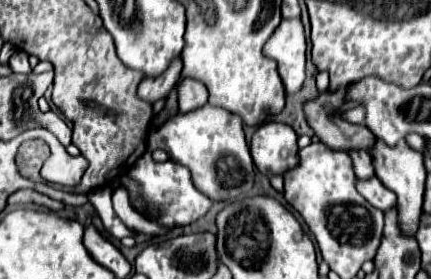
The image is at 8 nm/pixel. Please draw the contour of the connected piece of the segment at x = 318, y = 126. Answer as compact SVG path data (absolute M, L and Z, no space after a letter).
M339 90L337 94L323 92L317 100L305 104L307 120L313 132L319 136L319 140L329 146L331 150L349 152L349 150L367 150L371 152L375 146L375 140L371 130L365 130L365 126L349 124L341 118L339 106L343 106L341 98L345 96L345 90Z

